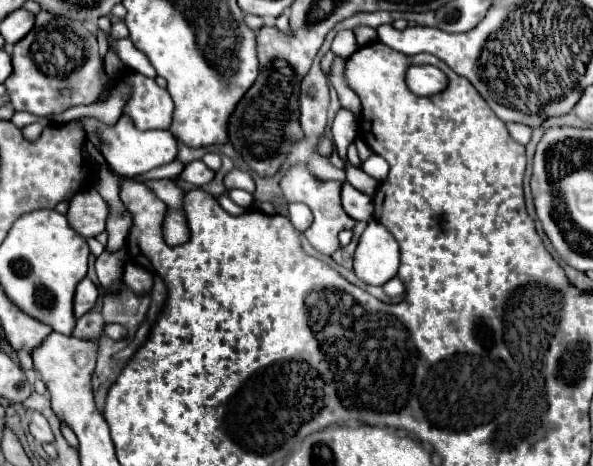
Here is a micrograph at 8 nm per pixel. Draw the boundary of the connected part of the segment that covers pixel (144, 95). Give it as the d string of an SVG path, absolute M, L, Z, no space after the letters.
M128 72L126 80L132 84L132 96L124 108L124 114L128 114L140 130L168 130L174 112L174 102L168 90L138 72Z

